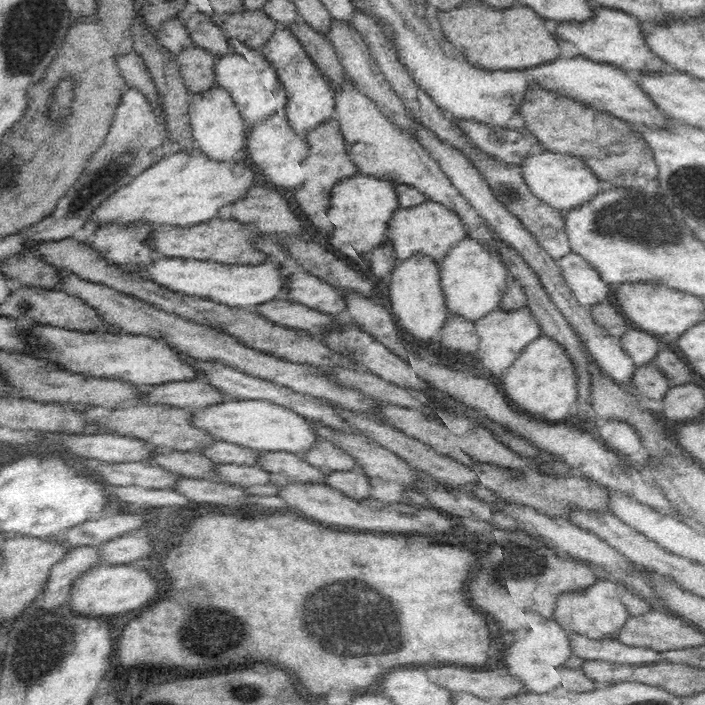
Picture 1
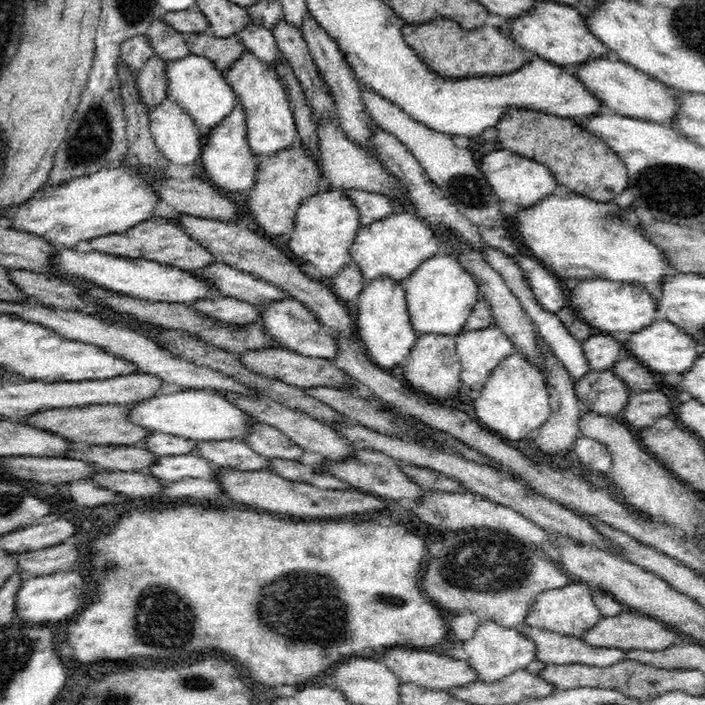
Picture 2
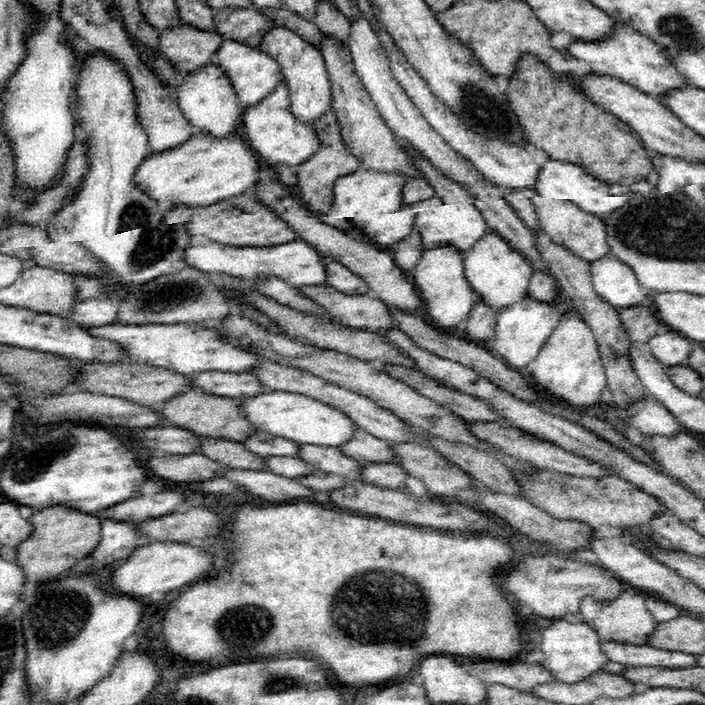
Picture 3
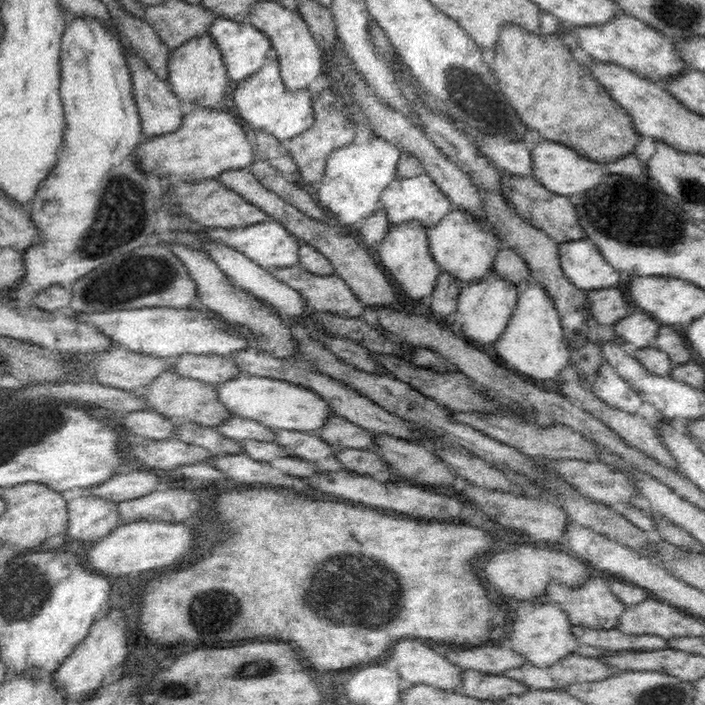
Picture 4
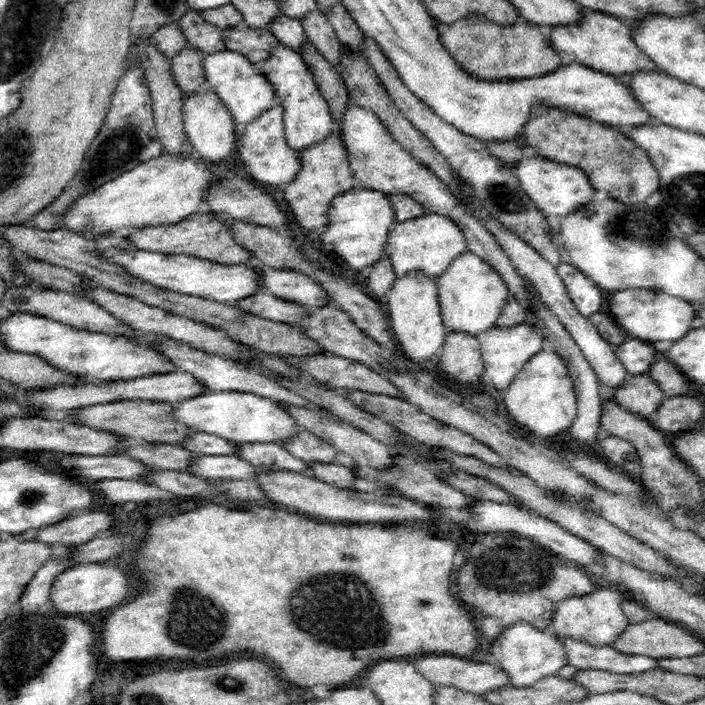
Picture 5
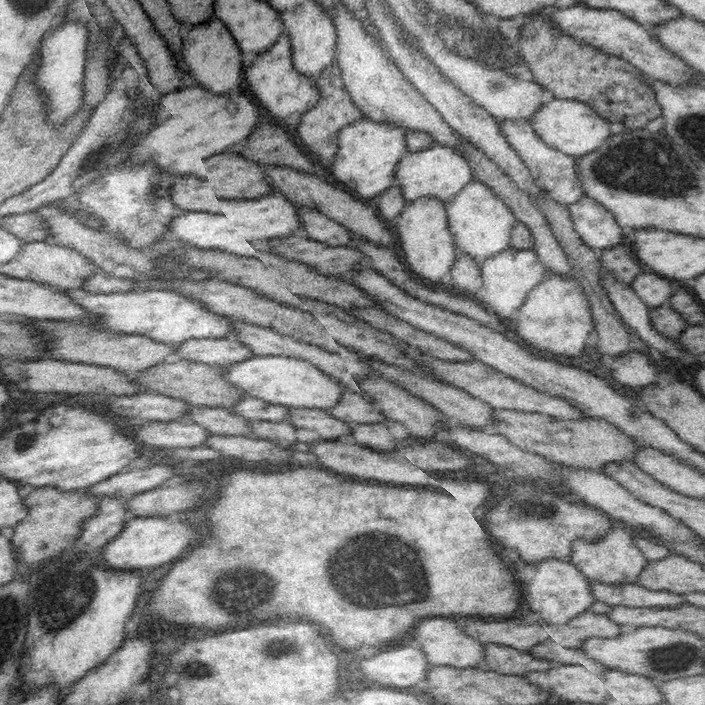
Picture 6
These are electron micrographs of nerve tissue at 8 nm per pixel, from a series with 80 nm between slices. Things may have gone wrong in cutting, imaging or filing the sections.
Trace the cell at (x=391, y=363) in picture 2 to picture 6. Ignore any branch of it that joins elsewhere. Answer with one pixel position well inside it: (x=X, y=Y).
(x=429, y=251)

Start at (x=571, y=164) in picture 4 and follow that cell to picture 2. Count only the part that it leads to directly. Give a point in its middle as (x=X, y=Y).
(x=513, y=178)

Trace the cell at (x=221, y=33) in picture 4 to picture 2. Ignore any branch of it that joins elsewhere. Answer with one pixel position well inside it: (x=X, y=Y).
(x=203, y=89)

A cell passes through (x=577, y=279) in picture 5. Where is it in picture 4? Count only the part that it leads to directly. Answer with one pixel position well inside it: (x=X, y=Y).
(x=582, y=263)

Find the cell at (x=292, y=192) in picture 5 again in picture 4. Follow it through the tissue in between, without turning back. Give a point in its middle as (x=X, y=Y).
(x=332, y=129)

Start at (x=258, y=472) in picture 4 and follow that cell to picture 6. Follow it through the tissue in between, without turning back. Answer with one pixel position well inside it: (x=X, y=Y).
(x=247, y=449)

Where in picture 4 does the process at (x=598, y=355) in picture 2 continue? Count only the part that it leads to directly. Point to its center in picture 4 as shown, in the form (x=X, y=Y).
(x=641, y=330)

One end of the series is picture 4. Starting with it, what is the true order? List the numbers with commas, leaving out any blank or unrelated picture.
4, 3, 6, 1, 5, 2

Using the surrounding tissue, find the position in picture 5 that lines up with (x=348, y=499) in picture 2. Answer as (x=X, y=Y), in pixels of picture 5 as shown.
(x=372, y=502)

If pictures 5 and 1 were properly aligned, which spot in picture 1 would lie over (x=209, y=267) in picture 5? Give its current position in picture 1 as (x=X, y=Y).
(x=213, y=275)

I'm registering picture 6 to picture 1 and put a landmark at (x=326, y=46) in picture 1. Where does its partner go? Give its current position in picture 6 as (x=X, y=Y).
(x=324, y=0)

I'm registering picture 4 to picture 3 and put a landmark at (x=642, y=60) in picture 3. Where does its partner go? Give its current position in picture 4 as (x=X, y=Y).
(x=628, y=40)

